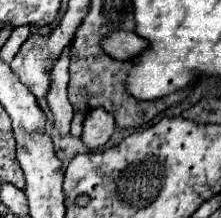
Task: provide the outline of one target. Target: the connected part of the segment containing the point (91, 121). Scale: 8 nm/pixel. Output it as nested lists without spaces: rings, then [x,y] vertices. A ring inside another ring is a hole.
[[[94,109],[84,119],[82,143],[88,149],[98,149],[112,137],[112,133],[114,133],[114,117],[104,109]]]

